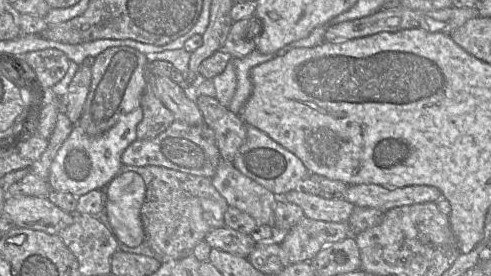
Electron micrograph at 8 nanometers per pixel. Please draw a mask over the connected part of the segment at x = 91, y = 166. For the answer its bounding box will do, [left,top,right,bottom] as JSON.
[48,106,143,197]

